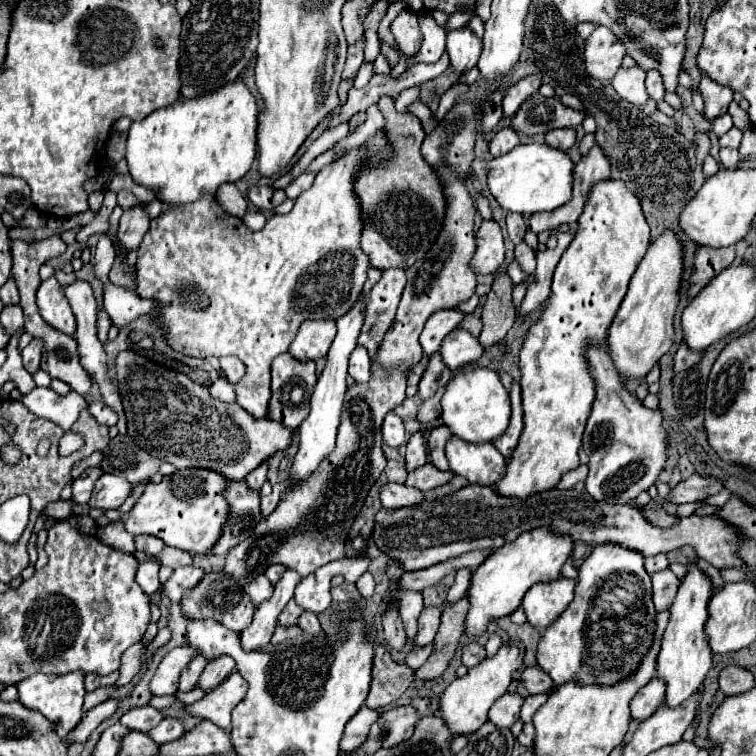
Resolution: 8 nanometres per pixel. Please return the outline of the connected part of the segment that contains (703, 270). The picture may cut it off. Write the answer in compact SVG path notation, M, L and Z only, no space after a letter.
M700 246L694 258L694 274L690 278L688 296L694 298L714 276L718 276L722 270L726 270L736 258L736 248L708 248Z

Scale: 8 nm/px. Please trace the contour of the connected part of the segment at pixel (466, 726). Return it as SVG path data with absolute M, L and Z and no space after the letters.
M504 644L494 658L482 660L482 664L468 670L466 676L456 678L442 692L442 696L440 696L440 718L444 720L444 724L448 724L452 736L472 734L472 732L476 732L476 728L480 728L488 720L488 708L500 696L506 694L510 680L512 680L512 674L516 670L520 670L520 666L522 666L522 656L524 656L524 650L520 644Z

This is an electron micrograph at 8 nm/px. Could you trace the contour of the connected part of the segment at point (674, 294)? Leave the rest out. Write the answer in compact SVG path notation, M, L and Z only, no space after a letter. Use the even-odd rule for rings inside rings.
M666 230L650 244L608 328L606 350L614 362L614 368L622 378L634 378L634 380L644 378L652 370L652 366L670 350L674 342L672 324L678 308L680 274L682 274L682 244L670 230Z

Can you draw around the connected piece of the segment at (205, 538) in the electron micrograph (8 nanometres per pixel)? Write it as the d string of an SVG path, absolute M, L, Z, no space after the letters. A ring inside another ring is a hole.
M176 470L172 476L162 478L160 484L148 484L126 518L130 534L150 534L162 538L166 546L186 550L190 554L210 554L220 538L224 520L228 518L228 502L224 500L226 478L212 470Z

